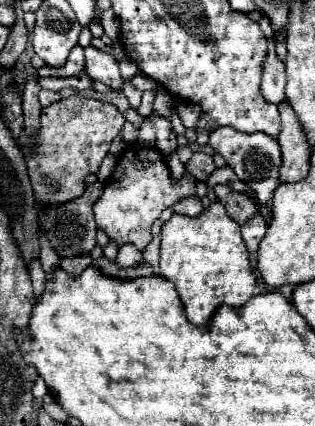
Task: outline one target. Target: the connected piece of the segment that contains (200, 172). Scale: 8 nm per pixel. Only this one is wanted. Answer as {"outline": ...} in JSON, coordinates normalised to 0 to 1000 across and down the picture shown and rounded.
{"outline":[[[613,359],[606,378],[587,387],[594,401],[625,420],[625,425],[657,425],[663,411],[683,401],[683,383],[676,383],[676,369],[657,364],[657,359]]]}

